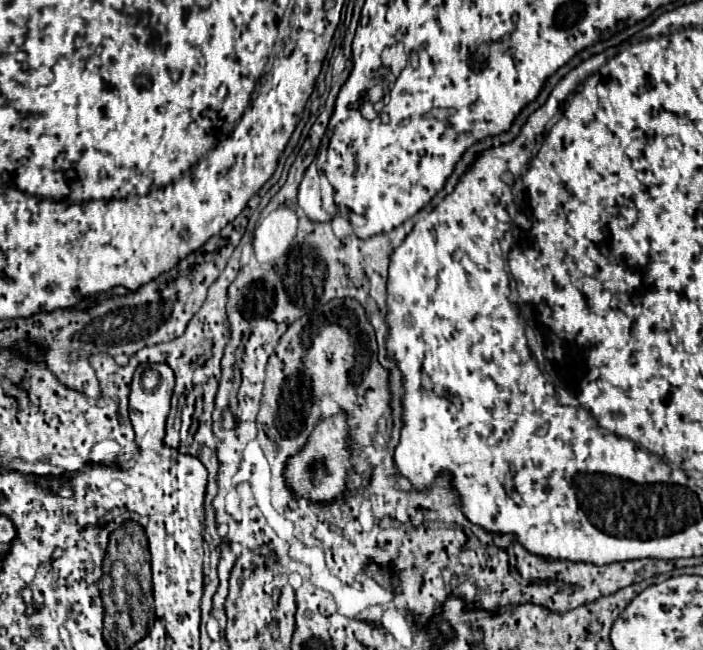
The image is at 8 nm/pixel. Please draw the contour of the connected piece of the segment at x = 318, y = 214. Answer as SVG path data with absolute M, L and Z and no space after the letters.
M309 165L303 181L299 185L299 193L297 193L297 205L301 207L301 211L305 213L305 217L309 221L317 221L317 223L325 223L329 221L329 213L321 209L321 193L319 193L319 175L315 175L313 167Z

